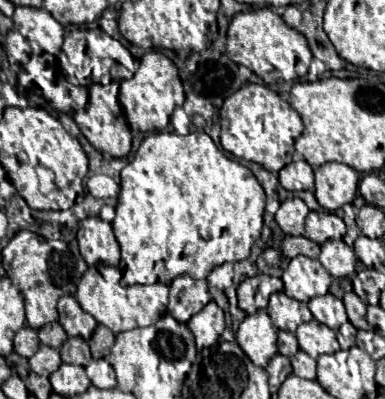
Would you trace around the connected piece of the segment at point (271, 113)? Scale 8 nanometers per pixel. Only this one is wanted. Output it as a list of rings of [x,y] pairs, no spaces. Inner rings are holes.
[[[250,83],[231,94],[219,111],[220,144],[237,158],[257,162],[269,172],[279,172],[291,162],[293,142],[303,132],[299,114],[265,84]]]

